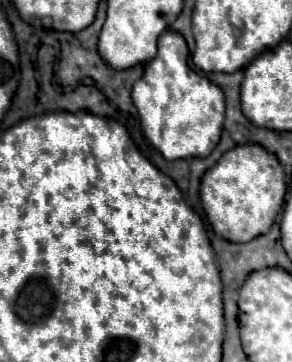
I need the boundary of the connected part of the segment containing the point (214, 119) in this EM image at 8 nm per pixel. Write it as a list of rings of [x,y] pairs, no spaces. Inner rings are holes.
[[[165,31],[159,37],[159,51],[155,61],[145,65],[145,73],[133,85],[131,93],[145,137],[169,161],[185,157],[207,157],[219,143],[225,119],[223,91],[209,79],[197,75],[187,61],[189,49],[183,35]]]

